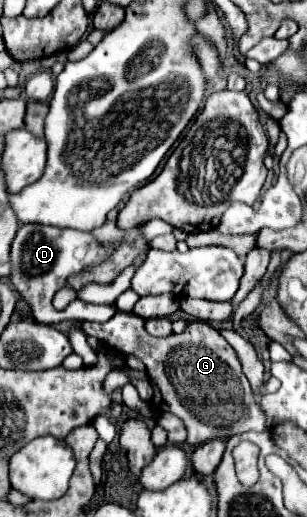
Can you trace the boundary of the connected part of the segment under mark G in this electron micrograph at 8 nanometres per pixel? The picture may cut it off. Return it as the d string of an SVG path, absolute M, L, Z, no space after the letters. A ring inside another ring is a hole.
M116 312L108 322L82 322L80 328L88 336L100 338L108 348L118 350L124 356L136 356L144 362L148 380L154 388L152 404L160 398L160 410L170 410L184 422L188 430L186 442L190 446L204 444L206 440L230 436L242 432L264 432L266 414L258 406L234 348L224 336L206 322L192 320L180 334L166 338L150 336L142 324L142 318L128 312Z

